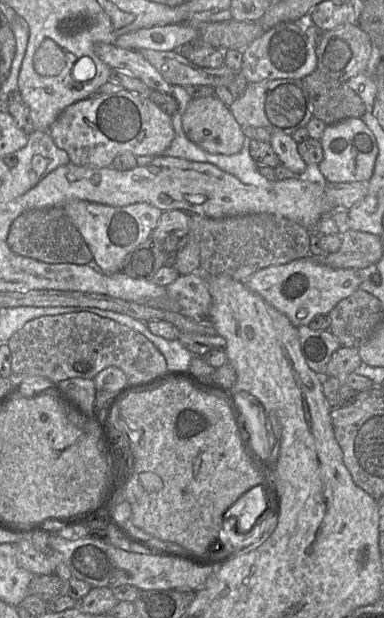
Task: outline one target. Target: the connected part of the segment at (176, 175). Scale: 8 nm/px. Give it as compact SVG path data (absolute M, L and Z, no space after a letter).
M156 156L144 166L120 171L113 167L90 168L73 163L61 165L47 174L28 192L17 198L25 211L63 207L72 200L85 200L109 206L148 203L160 210L183 210L190 215L220 219L269 213L287 218L307 230L315 230L318 221L335 209L320 186L302 178L271 182L268 188L247 185L234 175L207 162L195 162L173 156Z

